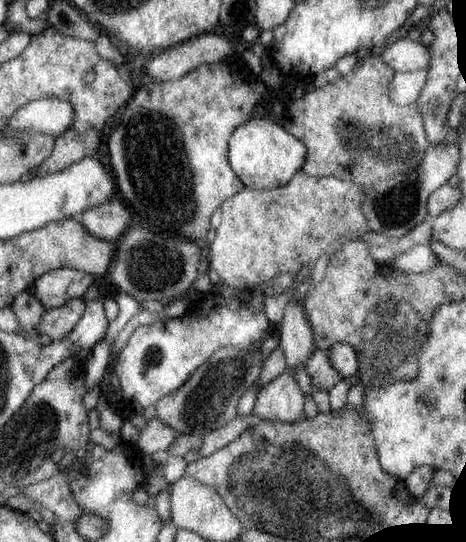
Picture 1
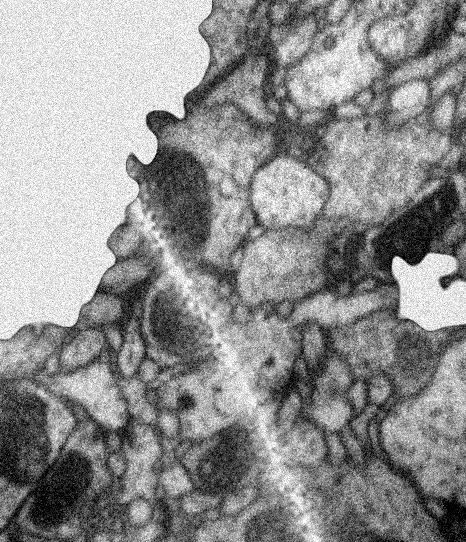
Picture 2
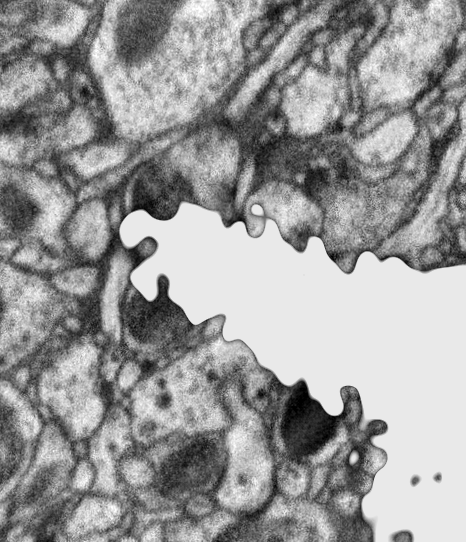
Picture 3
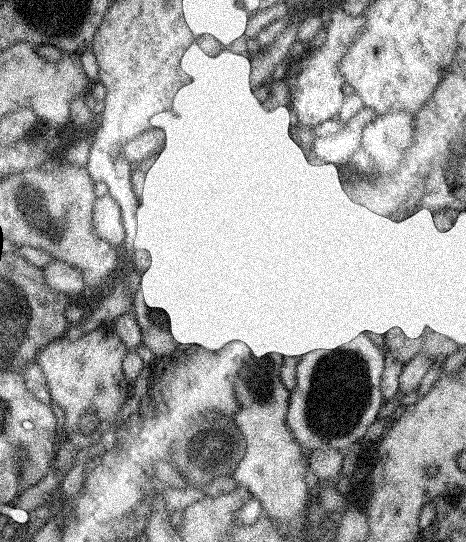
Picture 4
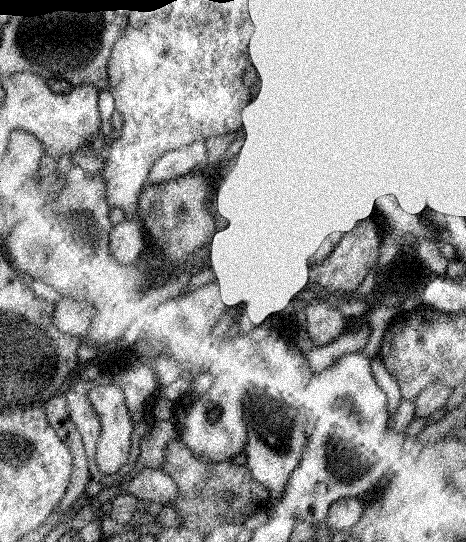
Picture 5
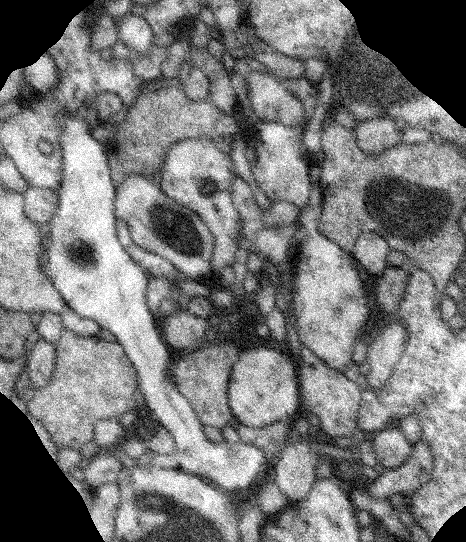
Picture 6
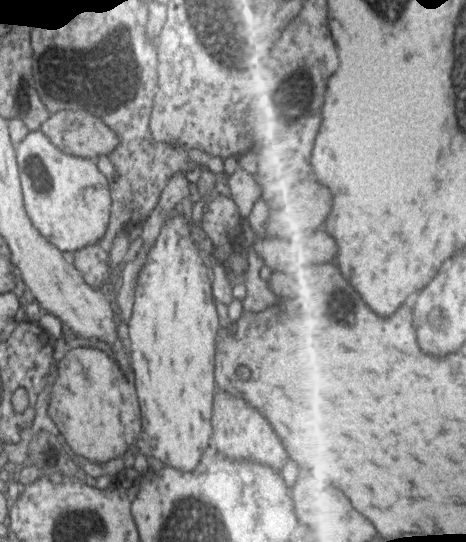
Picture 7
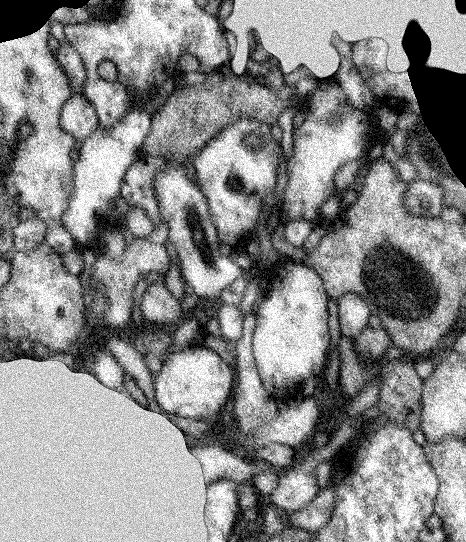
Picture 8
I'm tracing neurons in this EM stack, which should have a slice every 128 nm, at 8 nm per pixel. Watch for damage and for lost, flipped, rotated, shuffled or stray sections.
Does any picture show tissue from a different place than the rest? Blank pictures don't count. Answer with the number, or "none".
7

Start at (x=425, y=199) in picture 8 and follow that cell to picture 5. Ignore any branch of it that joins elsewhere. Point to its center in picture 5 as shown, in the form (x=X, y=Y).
(x=74, y=318)

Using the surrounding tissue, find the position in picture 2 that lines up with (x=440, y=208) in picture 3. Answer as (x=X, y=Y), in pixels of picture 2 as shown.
(x=450, y=179)

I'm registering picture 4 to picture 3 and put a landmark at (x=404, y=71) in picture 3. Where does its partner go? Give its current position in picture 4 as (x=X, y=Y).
(x=410, y=58)

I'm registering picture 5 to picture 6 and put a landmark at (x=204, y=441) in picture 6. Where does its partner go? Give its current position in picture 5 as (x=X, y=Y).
(x=389, y=221)

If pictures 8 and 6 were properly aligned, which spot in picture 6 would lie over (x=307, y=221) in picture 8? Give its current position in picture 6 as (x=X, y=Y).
(x=293, y=196)

